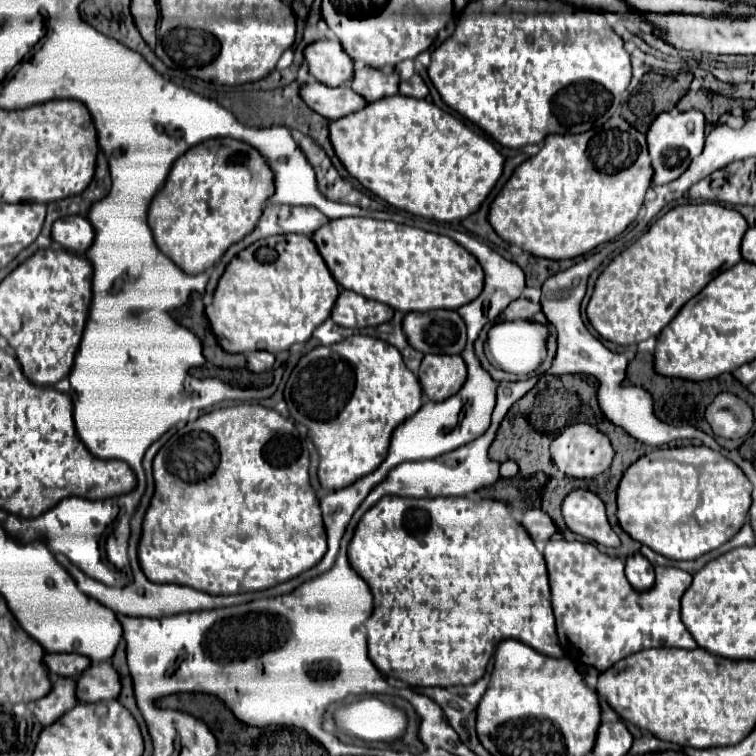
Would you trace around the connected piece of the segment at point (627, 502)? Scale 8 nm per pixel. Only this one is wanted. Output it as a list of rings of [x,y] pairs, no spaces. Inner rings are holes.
[[[705,445],[657,449],[635,461],[623,473],[617,505],[619,523],[633,539],[669,559],[697,559],[727,543],[743,527],[751,509],[751,481],[747,481],[747,475],[731,459]]]

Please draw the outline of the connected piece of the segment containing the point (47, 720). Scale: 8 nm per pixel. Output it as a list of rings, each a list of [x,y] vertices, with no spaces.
[[[51,675],[51,681],[53,681],[51,693],[35,703],[35,717],[41,721],[43,727],[49,727],[63,713],[67,713],[69,709],[73,709],[77,705],[73,679]]]

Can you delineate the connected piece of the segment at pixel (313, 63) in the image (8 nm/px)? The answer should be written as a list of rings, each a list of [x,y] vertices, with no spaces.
[[[317,41],[317,43],[309,45],[305,49],[305,59],[309,65],[309,73],[327,87],[339,87],[339,85],[351,81],[351,77],[353,77],[353,59],[347,57],[347,53],[339,45],[339,41]]]

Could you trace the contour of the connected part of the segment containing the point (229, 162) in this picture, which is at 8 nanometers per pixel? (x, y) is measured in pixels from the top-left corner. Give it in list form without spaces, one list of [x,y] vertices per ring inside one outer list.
[[[229,137],[203,141],[191,147],[173,163],[163,189],[151,201],[147,221],[155,243],[185,273],[203,273],[213,263],[217,263],[233,243],[241,241],[247,237],[247,233],[251,233],[251,229],[255,229],[255,223],[259,223],[259,217],[263,215],[263,205],[273,197],[273,187],[273,169],[255,147]]]

